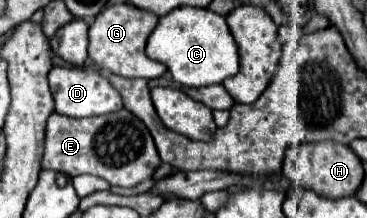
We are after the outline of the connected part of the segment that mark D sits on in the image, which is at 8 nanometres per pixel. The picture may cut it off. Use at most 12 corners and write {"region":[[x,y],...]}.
{"region":[[90,62],[52,68],[56,112],[70,118],[122,108],[122,98]]}

